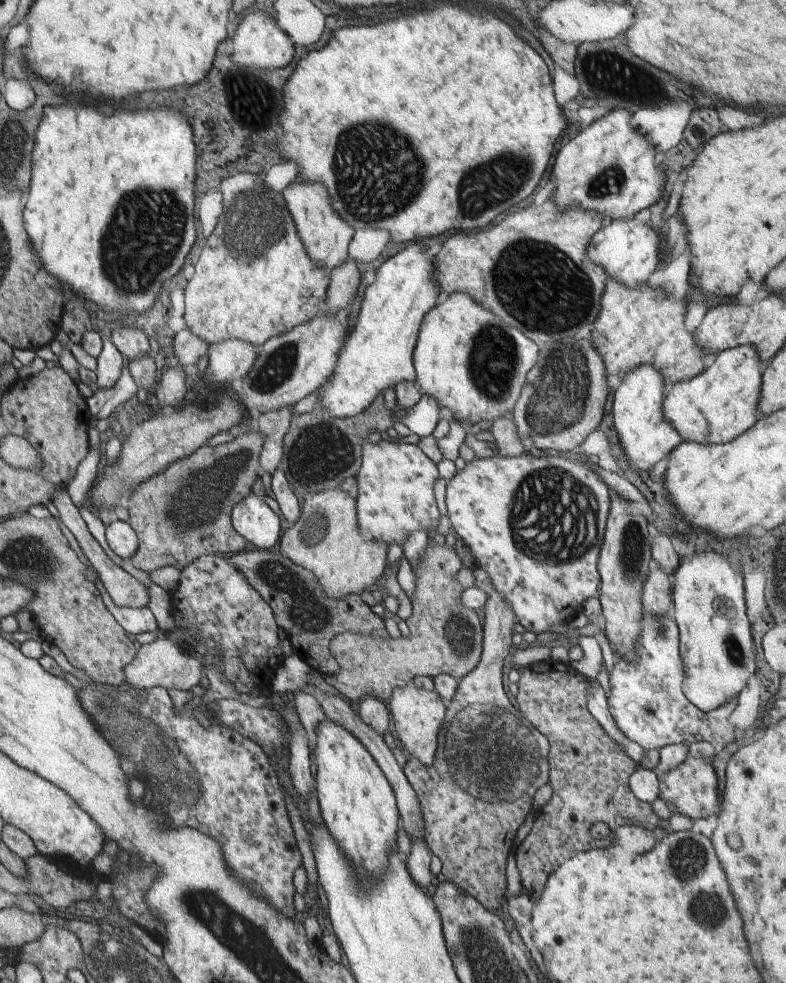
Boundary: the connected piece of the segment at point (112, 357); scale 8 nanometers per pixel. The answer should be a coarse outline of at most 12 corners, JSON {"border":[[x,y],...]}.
{"border":[[107,332],[97,359],[98,385],[116,385],[124,357]]}

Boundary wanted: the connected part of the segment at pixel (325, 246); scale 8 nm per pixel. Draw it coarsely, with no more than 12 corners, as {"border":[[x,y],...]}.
{"border":[[297,181],[286,209],[310,260],[330,272],[349,258],[354,230],[326,188]]}

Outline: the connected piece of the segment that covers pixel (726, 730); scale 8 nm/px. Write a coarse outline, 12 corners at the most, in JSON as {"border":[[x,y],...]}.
{"border":[[644,613],[634,660],[614,655],[607,702],[645,752],[736,740],[732,698],[685,698],[671,613]]}

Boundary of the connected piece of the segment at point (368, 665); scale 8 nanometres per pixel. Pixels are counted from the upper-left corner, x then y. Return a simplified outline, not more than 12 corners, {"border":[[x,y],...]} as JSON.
{"border":[[430,541],[410,636],[344,632],[323,674],[345,699],[389,701],[418,675],[461,681],[483,625],[460,600],[463,567]]}

